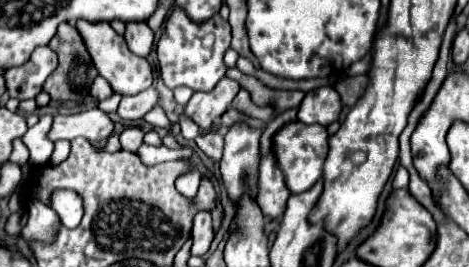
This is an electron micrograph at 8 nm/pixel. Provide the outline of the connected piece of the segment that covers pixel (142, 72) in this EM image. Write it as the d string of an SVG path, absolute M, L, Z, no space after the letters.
M79 19L79 21L75 21L75 29L79 31L79 35L81 35L81 39L83 39L83 43L85 43L85 47L89 51L91 59L93 59L93 65L99 71L99 75L105 77L111 83L115 93L137 95L137 93L151 87L153 69L151 69L149 61L145 57L133 55L127 47L125 39L121 35L117 35L109 23L105 23L105 21L103 23L87 23L87 21Z

